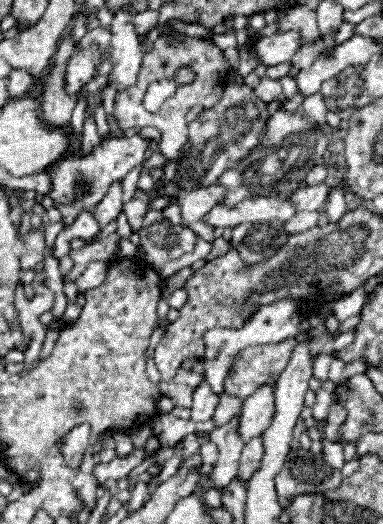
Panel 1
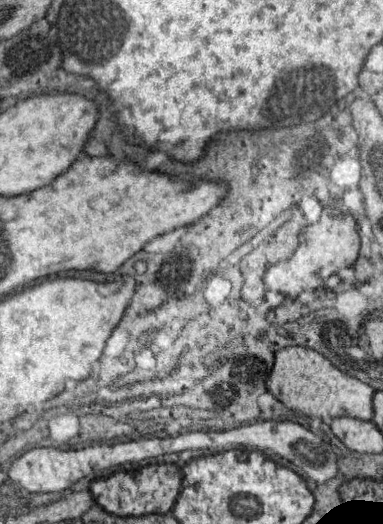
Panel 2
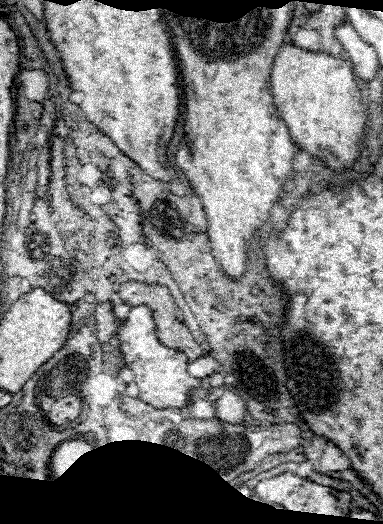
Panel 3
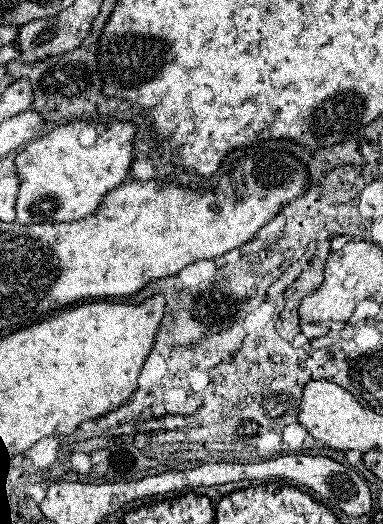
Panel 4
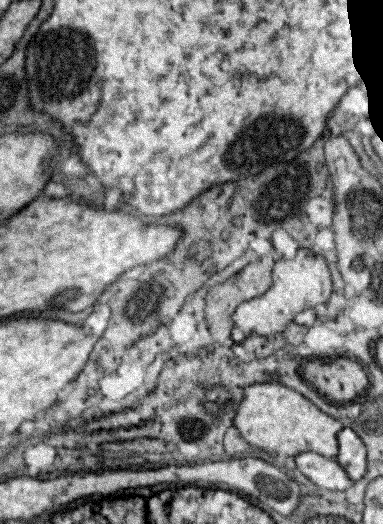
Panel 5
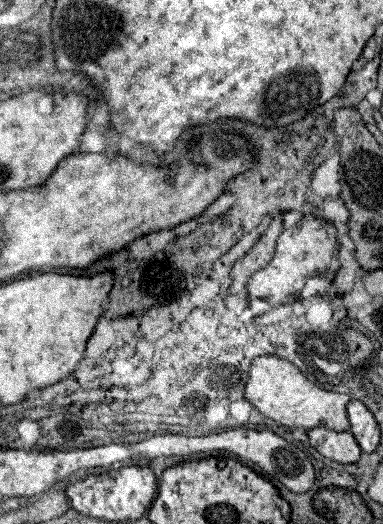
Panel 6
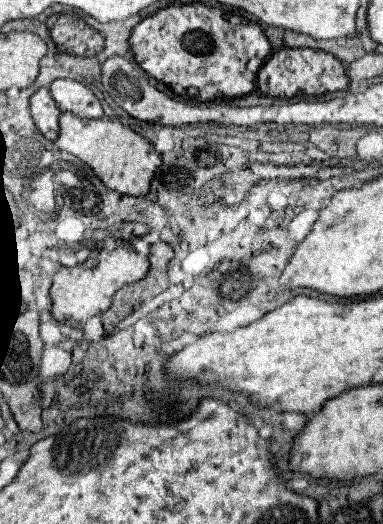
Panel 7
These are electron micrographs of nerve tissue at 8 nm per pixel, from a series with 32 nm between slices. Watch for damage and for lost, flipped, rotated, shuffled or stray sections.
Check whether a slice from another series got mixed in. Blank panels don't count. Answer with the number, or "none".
1

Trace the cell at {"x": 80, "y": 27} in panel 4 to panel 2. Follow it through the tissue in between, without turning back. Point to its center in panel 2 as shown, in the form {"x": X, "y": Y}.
{"x": 0, "y": 20}

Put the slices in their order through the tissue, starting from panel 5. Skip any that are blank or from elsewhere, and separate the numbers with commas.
5, 3, 2, 7, 6, 4

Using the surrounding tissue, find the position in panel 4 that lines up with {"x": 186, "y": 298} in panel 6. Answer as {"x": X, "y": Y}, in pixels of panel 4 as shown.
{"x": 235, "y": 325}

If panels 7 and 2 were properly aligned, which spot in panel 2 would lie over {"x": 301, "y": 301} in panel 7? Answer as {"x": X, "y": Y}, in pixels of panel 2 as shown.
{"x": 111, "y": 264}

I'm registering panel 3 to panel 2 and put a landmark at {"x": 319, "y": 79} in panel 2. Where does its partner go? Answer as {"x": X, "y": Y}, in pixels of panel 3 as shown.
{"x": 327, "y": 400}

